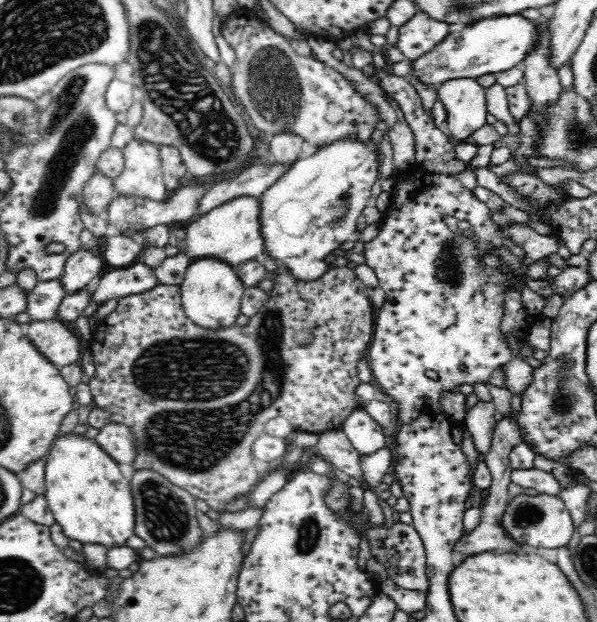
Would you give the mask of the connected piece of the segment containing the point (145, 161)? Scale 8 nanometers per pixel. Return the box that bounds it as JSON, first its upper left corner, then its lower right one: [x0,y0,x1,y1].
[114,139,168,202]

